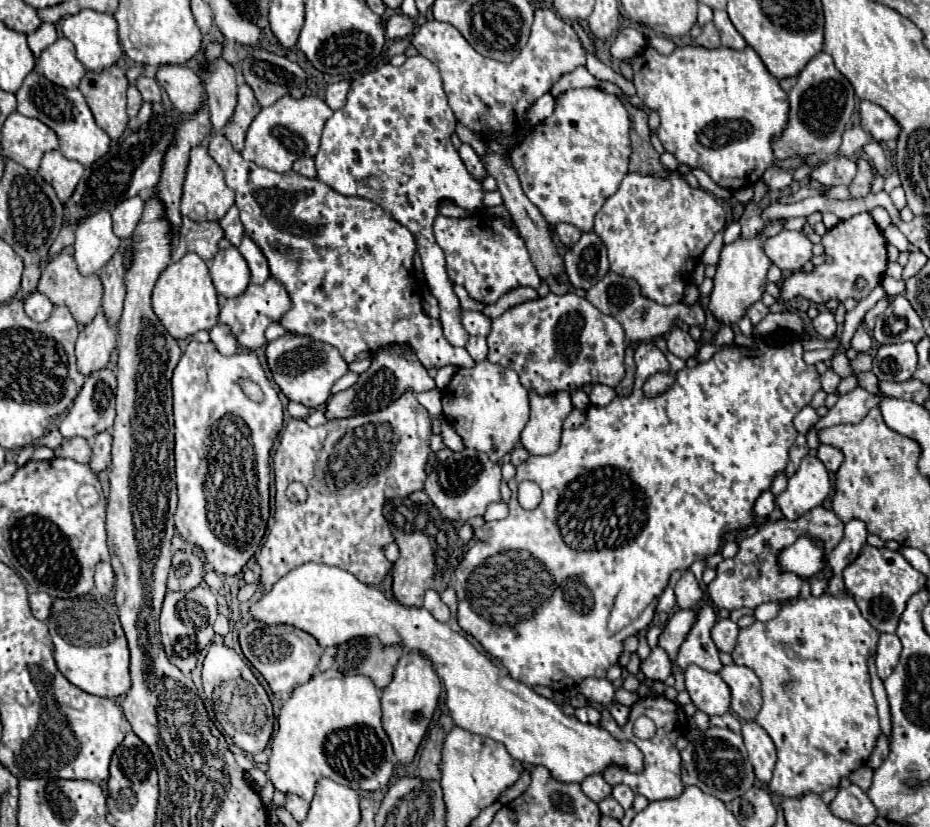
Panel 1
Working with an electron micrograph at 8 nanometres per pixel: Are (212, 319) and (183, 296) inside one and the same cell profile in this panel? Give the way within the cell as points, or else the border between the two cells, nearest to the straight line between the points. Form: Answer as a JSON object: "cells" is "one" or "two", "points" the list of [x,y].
{"cells":"one","points":[[212,316]]}

